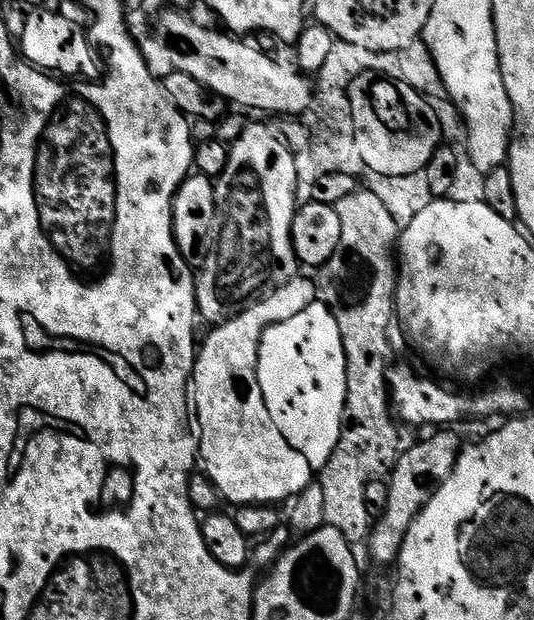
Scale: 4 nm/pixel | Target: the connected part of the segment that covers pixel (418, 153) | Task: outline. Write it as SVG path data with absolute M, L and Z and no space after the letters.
M377 72L358 74L347 89L347 95L359 136L368 140L373 170L391 178L420 175L427 170L442 146L440 117L432 110L431 100L407 82L389 80Z

